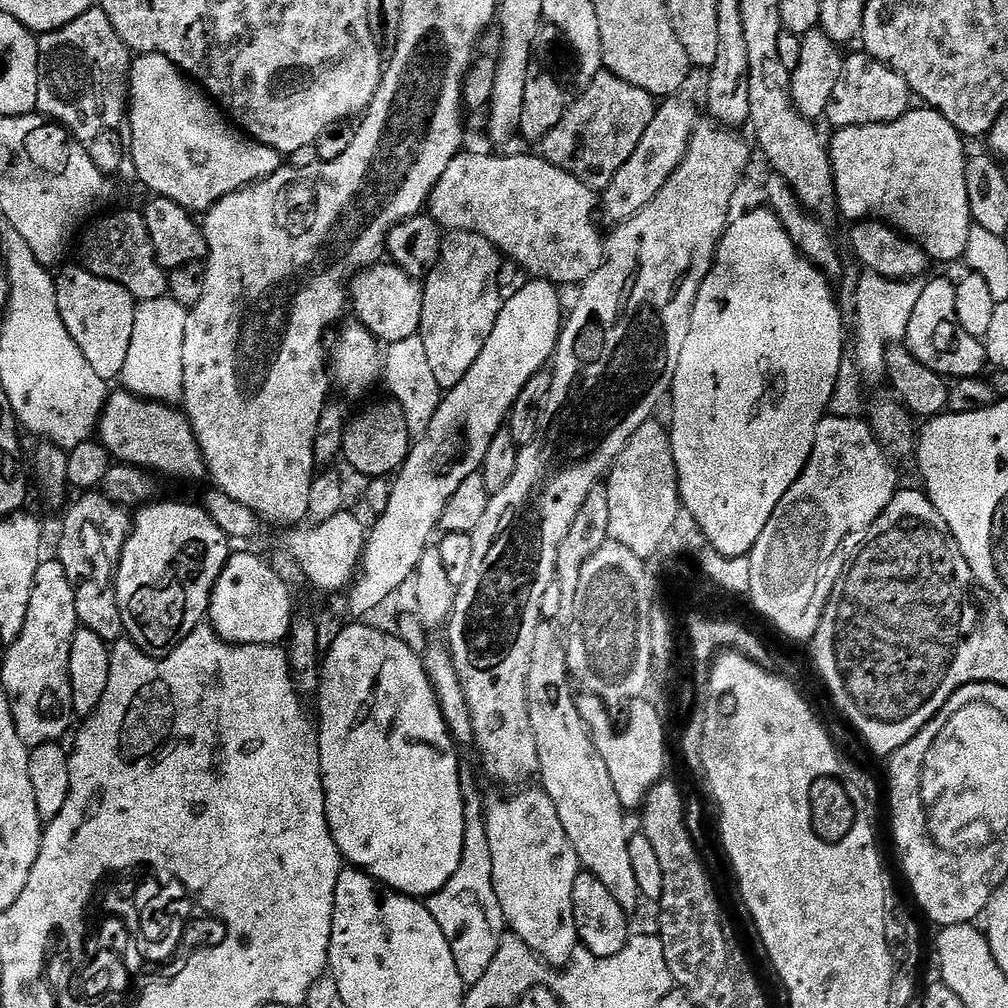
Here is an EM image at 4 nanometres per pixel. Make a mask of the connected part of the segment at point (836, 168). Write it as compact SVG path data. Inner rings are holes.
M931 106L913 107L902 118L898 118L889 124L867 124L866 126L850 126L833 131L830 136L830 159L832 162L832 173L836 183L836 203L841 217L845 216L848 222L859 222L862 220L878 220L881 224L887 224L895 228L901 236L907 238L911 243L919 246L928 255L929 261L940 264L952 264L963 261L966 254L966 242L970 242L970 230L973 228L972 215L970 214L970 194L966 194L966 151L964 152L965 141L960 132L942 118L940 112L935 112Z

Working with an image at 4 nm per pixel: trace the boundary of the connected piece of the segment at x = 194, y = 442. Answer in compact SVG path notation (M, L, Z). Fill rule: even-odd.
M127 390L113 391L104 404L98 425L98 440L113 461L133 464L153 474L177 476L180 480L205 479L204 455L192 424L179 407L145 400Z

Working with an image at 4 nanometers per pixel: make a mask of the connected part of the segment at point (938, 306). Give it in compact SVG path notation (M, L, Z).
M932 280L924 284L922 298L918 298L914 305L914 314L910 314L910 326L903 343L912 357L922 362L922 366L945 378L976 378L988 364L988 352L984 349L983 339L966 334L958 322L956 284L953 281Z

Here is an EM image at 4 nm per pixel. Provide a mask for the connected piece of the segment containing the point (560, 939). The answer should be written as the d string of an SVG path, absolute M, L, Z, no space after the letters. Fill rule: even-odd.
M524 786L513 796L496 796L482 813L484 829L490 842L490 862L494 866L494 894L498 894L498 906L502 906L504 923L511 935L522 938L526 946L535 952L545 964L559 970L572 961L578 947L576 923L574 922L574 878L582 870L582 865L566 830L558 810L543 787Z

